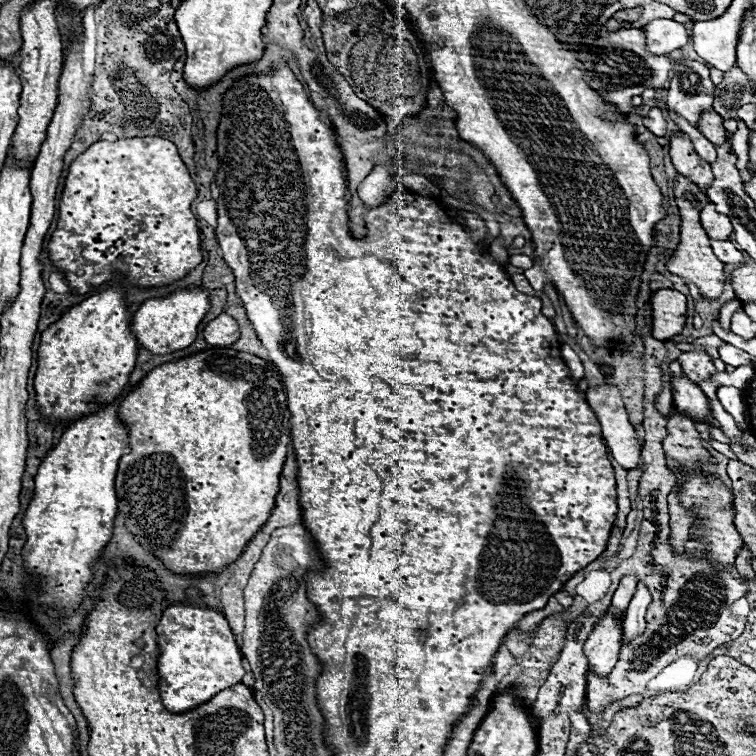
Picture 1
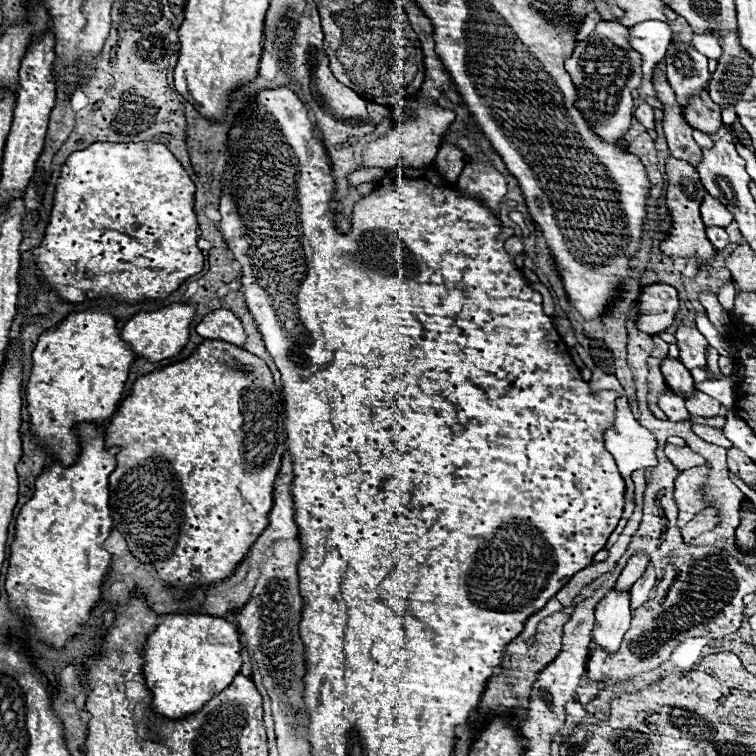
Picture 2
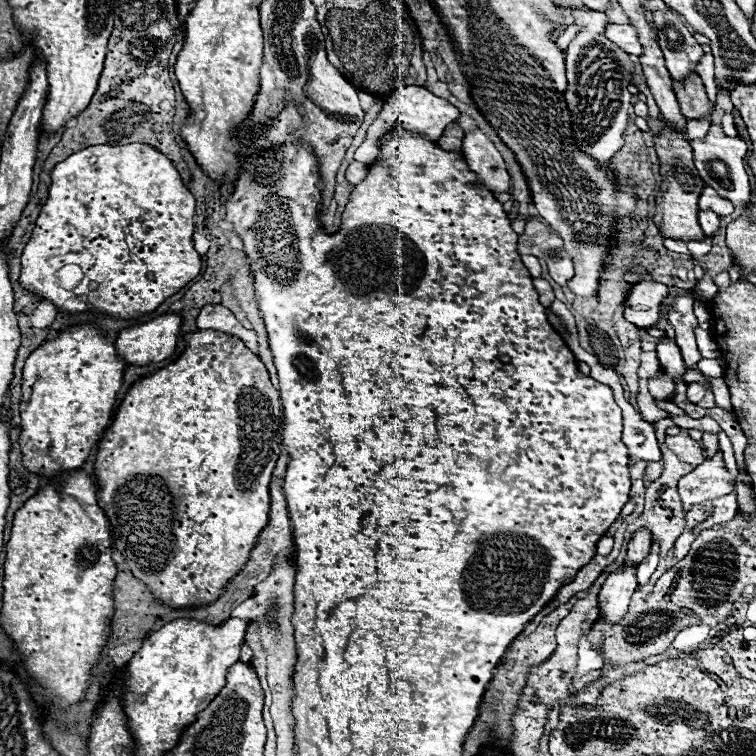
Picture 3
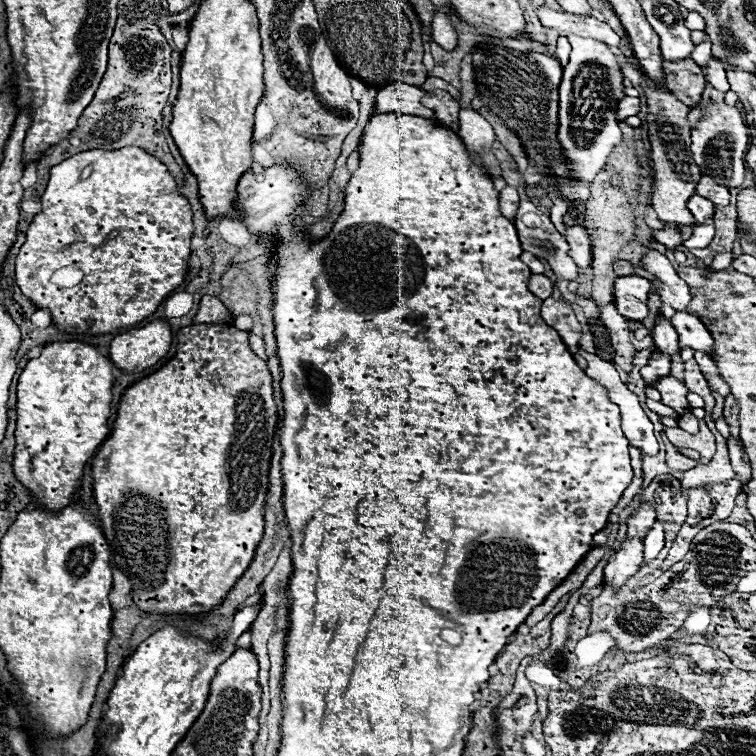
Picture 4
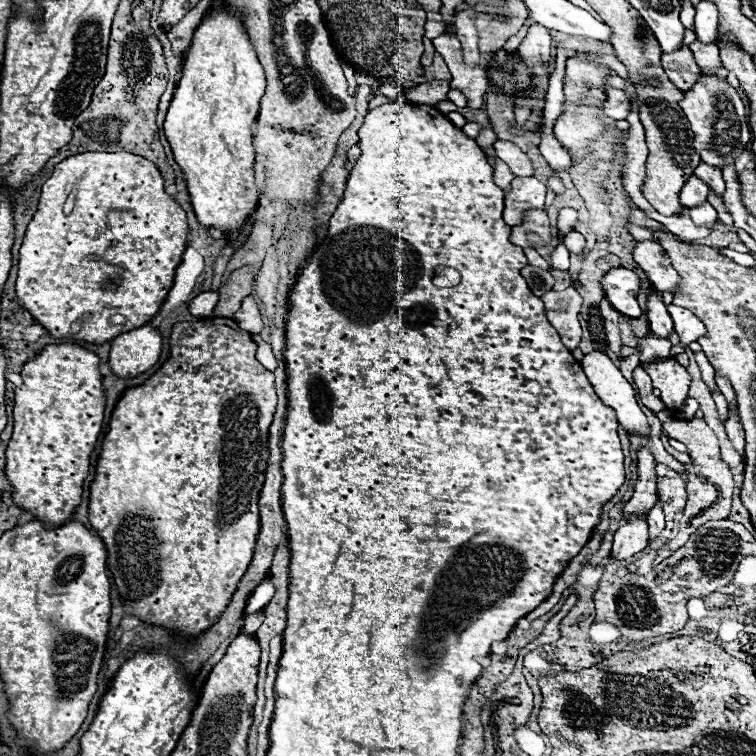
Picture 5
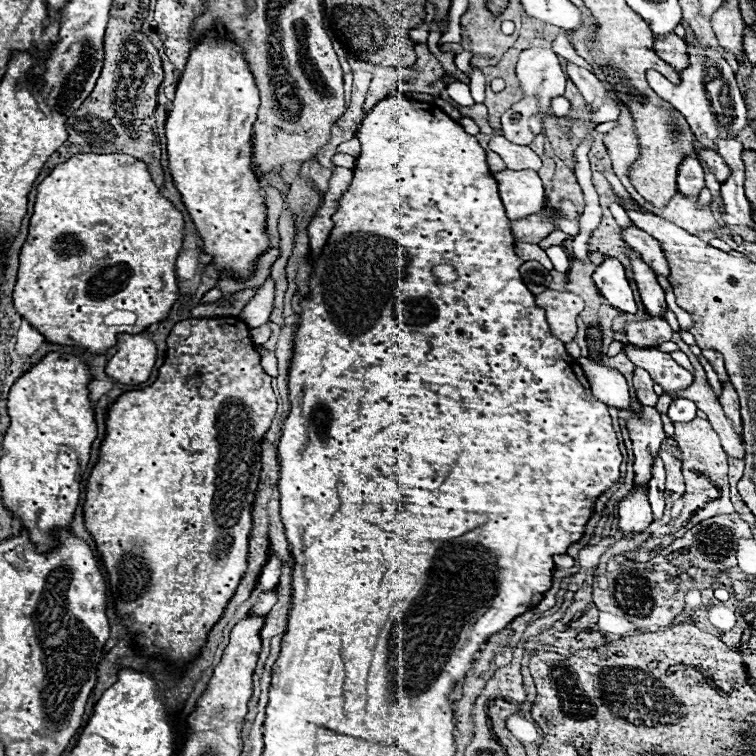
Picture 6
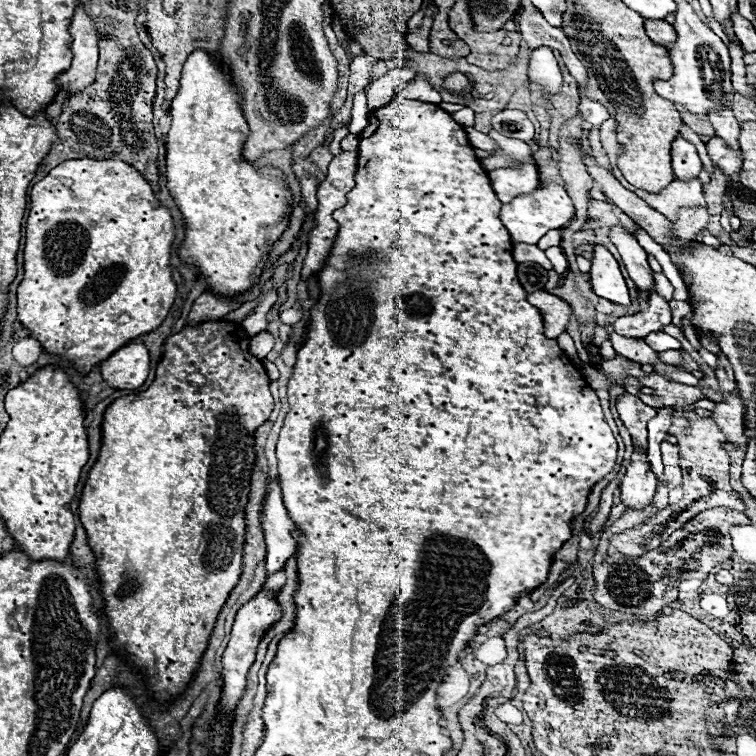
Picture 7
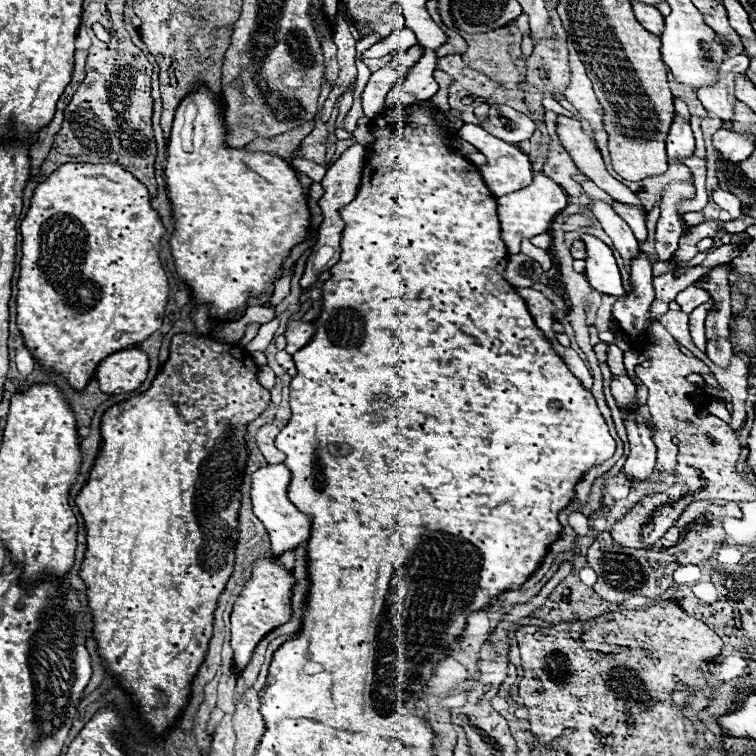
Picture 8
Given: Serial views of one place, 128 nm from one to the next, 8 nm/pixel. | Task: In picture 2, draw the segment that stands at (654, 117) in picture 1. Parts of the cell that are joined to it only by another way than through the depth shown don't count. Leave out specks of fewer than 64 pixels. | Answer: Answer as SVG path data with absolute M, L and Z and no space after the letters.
M648 104L638 106L636 112L634 112L634 116L638 118L638 122L640 122L642 126L646 126L646 128L650 128L650 130L656 128L656 126L654 126L654 108L652 108L652 106L648 106Z

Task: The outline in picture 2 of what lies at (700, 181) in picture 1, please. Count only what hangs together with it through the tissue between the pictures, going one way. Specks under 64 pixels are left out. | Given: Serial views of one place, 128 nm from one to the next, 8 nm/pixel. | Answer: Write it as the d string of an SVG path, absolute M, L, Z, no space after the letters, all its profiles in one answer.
M654 68L654 88L656 88L656 98L662 100L664 104L664 134L668 140L668 148L672 156L678 160L684 160L696 168L702 160L702 150L700 146L692 140L692 128L686 124L682 116L682 108L676 102L676 96L670 88L670 84L660 78L660 70Z

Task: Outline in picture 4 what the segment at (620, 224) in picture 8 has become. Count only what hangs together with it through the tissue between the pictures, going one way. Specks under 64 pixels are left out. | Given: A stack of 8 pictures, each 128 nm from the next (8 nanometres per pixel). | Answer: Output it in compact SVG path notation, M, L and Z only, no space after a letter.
M664 316L658 318L658 322L656 322L654 330L652 330L652 338L654 338L654 344L656 344L658 352L664 352L666 356L674 356L674 354L680 352L678 334Z

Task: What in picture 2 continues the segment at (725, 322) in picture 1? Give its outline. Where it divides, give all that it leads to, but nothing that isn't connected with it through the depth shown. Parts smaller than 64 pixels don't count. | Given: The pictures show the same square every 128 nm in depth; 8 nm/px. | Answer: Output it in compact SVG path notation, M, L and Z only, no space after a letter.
M728 282L720 292L718 292L718 300L724 306L724 310L732 310L734 308L734 298L736 298L736 288L732 282Z

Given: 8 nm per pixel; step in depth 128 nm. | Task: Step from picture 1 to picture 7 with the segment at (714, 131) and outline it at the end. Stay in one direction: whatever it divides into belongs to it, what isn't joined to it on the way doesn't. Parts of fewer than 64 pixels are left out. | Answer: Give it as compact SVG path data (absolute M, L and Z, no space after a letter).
M646 20L644 26L646 26L648 38L654 44L660 44L660 46L666 48L668 44L674 44L676 42L676 30L674 30L672 24L668 24L664 20Z

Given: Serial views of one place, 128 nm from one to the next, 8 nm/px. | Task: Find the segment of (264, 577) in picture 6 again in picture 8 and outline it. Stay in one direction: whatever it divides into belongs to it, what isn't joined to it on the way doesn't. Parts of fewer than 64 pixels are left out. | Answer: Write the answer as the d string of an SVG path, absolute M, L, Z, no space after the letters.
M268 464L252 474L254 514L264 524L264 528L270 536L270 552L274 554L274 558L298 548L302 542L306 542L310 538L310 518L306 514L302 514L286 496L290 476L292 474L288 472L288 468L284 464Z

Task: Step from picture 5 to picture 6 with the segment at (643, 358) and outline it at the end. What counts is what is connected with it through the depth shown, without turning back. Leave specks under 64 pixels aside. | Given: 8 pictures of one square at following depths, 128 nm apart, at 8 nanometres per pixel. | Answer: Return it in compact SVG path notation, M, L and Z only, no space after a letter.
M648 318L626 324L626 336L632 344L640 344L640 348L656 348L672 338L672 328L664 318Z

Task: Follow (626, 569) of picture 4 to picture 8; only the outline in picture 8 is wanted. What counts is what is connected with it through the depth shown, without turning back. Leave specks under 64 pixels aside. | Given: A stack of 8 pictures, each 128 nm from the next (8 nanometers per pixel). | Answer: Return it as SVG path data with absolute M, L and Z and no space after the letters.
M634 412L632 416L626 416L624 422L630 442L630 456L624 464L624 474L630 482L646 482L656 466L656 446L652 442L648 420Z

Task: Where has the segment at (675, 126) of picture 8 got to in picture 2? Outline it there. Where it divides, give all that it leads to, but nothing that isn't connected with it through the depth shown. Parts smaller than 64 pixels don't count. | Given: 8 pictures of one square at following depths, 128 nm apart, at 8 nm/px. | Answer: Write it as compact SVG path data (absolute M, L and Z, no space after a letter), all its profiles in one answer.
M710 226L710 228L706 228L706 232L708 232L708 238L710 238L710 242L712 242L712 246L714 246L716 250L724 250L724 248L730 244L730 242L728 242L728 234L726 234L724 228Z

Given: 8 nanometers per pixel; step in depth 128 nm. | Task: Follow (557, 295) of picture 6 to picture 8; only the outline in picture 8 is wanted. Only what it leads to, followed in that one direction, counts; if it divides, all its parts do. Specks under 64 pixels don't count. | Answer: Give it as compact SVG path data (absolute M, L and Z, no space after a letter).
M516 288L516 292L526 300L528 310L532 314L532 318L536 320L536 326L546 334L546 338L556 338L556 332L552 330L554 322L556 322L556 306L538 290L532 288Z

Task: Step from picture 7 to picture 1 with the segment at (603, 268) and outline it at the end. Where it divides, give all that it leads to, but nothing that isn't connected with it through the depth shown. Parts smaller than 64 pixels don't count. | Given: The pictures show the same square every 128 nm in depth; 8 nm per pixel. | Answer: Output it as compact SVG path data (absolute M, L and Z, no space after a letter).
M656 290L652 294L652 336L670 340L678 336L686 324L686 296L676 290Z

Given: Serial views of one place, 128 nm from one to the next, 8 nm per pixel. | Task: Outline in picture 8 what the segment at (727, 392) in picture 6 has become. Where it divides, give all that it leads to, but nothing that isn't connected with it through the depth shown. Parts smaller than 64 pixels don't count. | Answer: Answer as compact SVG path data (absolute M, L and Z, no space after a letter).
M726 338L720 340L710 340L706 342L706 354L710 356L710 360L720 366L720 368L728 368L730 358L732 358L732 346Z

